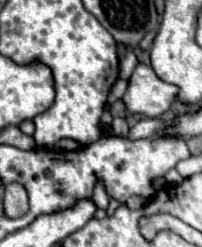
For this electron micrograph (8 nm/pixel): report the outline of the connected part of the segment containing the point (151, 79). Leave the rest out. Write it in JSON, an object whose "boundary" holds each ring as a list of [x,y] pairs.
{"boundary":[[[139,63],[129,77],[127,93],[123,95],[123,101],[129,111],[147,115],[147,117],[161,117],[165,111],[169,111],[177,99],[179,87],[165,83],[155,75],[155,71],[149,65]]]}

